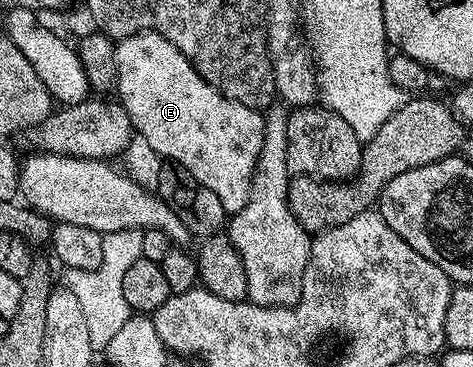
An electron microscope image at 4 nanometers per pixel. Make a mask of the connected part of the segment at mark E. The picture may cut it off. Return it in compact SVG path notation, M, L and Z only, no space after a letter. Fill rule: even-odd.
M138 31L135 35L130 35L115 43L115 60L117 61L117 88L118 102L122 103L123 108L129 113L131 118L131 126L145 141L149 141L149 145L153 145L153 149L164 160L180 163L185 165L185 169L189 169L189 173L193 173L193 177L197 177L197 181L201 181L201 185L205 185L205 189L209 189L221 201L221 205L229 213L241 210L245 205L245 201L249 199L251 192L251 182L255 176L255 165L257 157L261 151L263 144L263 115L256 108L246 107L232 99L226 99L220 91L215 87L210 87L198 73L195 72L195 66L189 62L183 54L177 49L177 45L173 45L165 37L161 37L155 31Z

